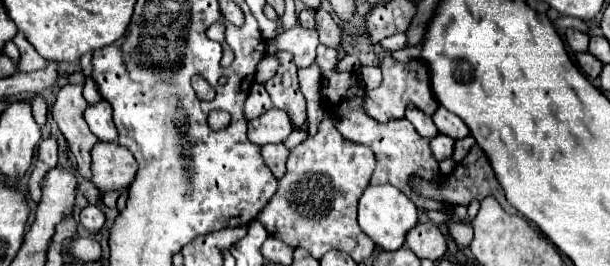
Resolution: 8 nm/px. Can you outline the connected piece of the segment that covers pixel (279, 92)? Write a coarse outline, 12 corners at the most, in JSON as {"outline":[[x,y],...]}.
{"outline":[[281,50],[277,74],[263,86],[293,126],[307,122],[293,54]]}

